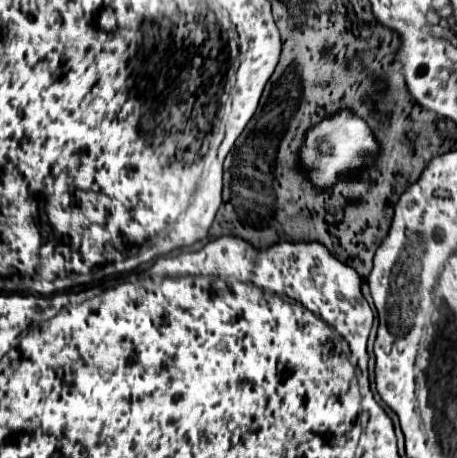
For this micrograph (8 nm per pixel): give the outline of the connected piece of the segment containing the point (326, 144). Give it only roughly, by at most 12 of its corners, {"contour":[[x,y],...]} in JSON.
{"contour":[[340,112],[314,126],[302,160],[316,188],[374,162],[364,120]]}

